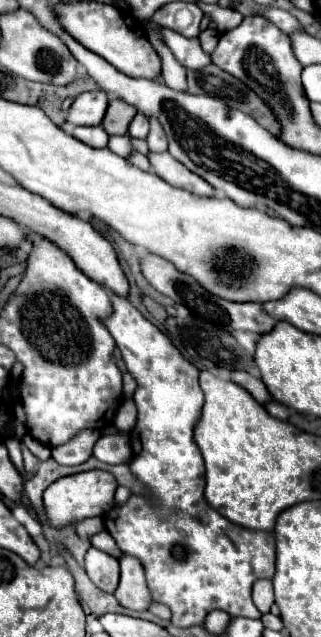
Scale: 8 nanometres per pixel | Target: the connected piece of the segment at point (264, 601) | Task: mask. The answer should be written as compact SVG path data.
M257 580L253 584L253 602L261 614L267 614L273 604L273 584L271 580Z

